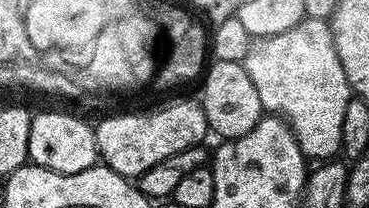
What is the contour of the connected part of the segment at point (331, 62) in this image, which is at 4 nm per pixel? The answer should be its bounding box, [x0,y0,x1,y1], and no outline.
[241,17,353,161]

